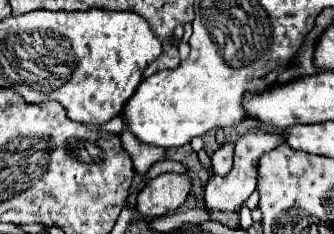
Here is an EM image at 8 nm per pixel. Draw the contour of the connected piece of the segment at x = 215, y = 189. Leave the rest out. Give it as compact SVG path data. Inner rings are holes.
M254 130L254 132L248 132L244 134L238 142L236 142L236 150L234 150L234 168L230 170L230 174L226 176L210 176L206 186L204 186L204 202L206 202L206 208L210 210L222 210L222 212L236 212L242 208L242 204L248 200L248 196L256 190L256 182L258 182L258 160L264 152L268 150L274 150L278 144L282 144L282 136L276 136L276 134L266 134L266 132L260 132L260 130Z

